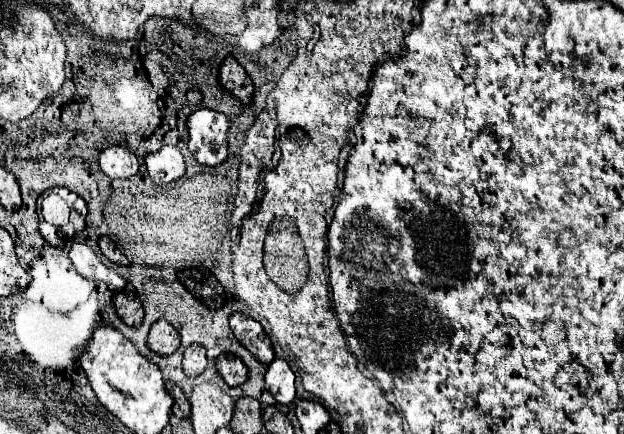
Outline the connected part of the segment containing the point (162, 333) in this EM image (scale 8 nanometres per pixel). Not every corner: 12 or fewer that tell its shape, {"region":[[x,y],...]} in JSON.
{"region":[[160,320],[148,334],[148,348],[170,356],[180,346],[174,326]]}

